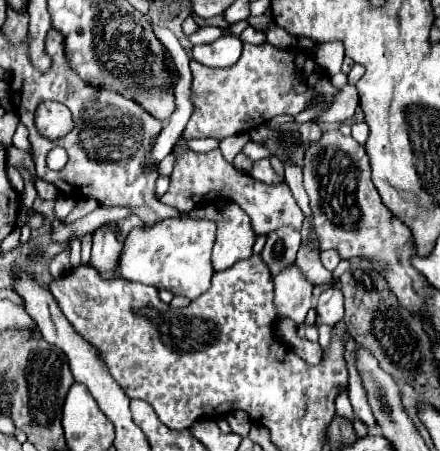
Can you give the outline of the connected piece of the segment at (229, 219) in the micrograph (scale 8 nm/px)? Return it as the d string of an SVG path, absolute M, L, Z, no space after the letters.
M220 199L198 205L188 213L196 219L216 221L216 241L212 249L212 267L214 271L222 271L232 267L240 259L248 259L252 255L252 245L256 241L248 215L238 209L236 203Z

